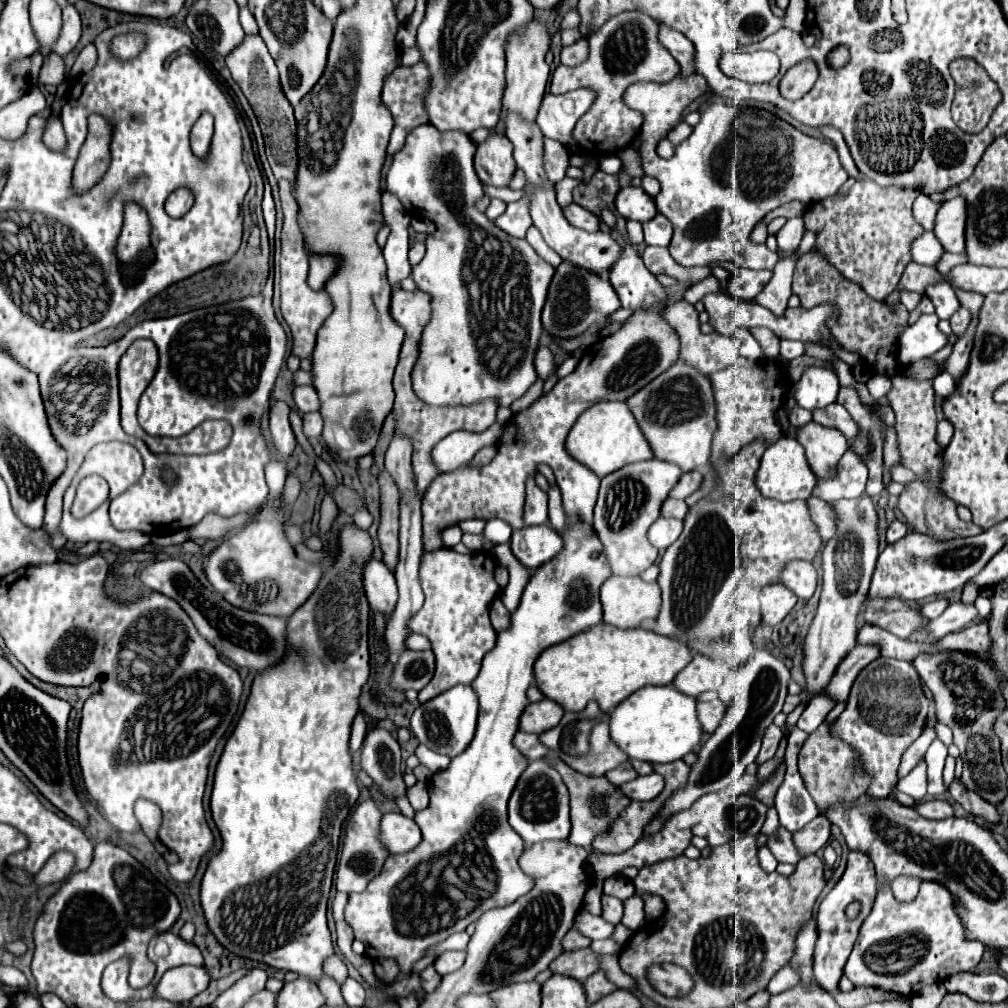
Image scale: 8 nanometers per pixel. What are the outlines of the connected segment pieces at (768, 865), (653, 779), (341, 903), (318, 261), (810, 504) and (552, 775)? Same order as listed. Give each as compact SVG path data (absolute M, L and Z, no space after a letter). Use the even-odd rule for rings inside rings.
M766 846L758 849L757 856L759 858L761 868L763 868L763 870L765 870L767 873L771 873L776 870L778 861Z
M649 774L649 776L637 776L631 782L621 784L621 792L625 792L625 796L629 796L629 800L653 800L661 790L663 790L665 782L661 776L657 774Z
M337 892L335 900L333 900L333 918L343 920L343 908L347 904L347 894L345 892Z
M309 256L309 276L307 284L313 290L321 290L327 282L327 278L335 272L337 260L331 256Z
M815 496L807 498L807 508L809 508L809 516L811 516L821 540L827 542L835 534L833 510L829 508L829 504L825 504L823 500L817 500Z
M547 758L533 760L517 780L513 794L509 798L509 824L519 832L525 844L545 842L545 840L567 840L569 822L569 794L559 776L559 772L547 762Z

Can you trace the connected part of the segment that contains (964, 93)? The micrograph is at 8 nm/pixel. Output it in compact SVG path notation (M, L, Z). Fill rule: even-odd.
M957 58L957 60L953 60L953 62L949 64L949 70L951 70L953 80L957 82L957 96L955 96L953 108L951 108L953 120L955 120L955 124L957 124L963 132L967 132L967 134L977 134L977 132L981 132L981 130L987 126L987 122L989 122L993 110L995 110L997 104L1001 102L1001 92L999 92L997 84L993 84L993 80L991 80L989 74L985 72L985 68L981 68L975 60Z

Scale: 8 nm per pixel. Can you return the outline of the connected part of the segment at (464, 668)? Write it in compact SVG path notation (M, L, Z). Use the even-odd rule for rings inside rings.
M451 548L423 554L421 560L421 586L425 592L423 608L411 618L411 632L423 634L431 640L437 658L437 670L429 686L419 692L419 702L457 686L471 684L481 668L481 660L497 642L497 632L489 624L491 602L499 596L501 588L493 580L495 558L489 552L457 554Z

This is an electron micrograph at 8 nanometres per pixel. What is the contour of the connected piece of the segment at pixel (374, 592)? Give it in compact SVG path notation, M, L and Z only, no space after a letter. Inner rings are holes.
M373 558L363 570L363 584L371 610L381 612L383 616L391 614L397 604L397 584L393 572L389 572L381 560Z

